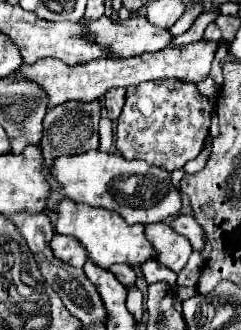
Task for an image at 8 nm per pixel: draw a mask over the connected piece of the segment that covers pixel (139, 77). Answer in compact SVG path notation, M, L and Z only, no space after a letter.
M200 40L188 46L168 46L156 54L144 54L134 58L102 58L102 60L92 60L88 64L78 64L78 66L68 66L56 58L44 58L44 60L38 60L34 66L22 66L20 72L28 76L30 80L38 82L48 92L50 106L58 106L68 100L92 102L96 98L102 98L110 88L138 86L146 80L174 78L180 82L198 84L210 74L210 66L212 66L216 50L218 50L216 42Z

